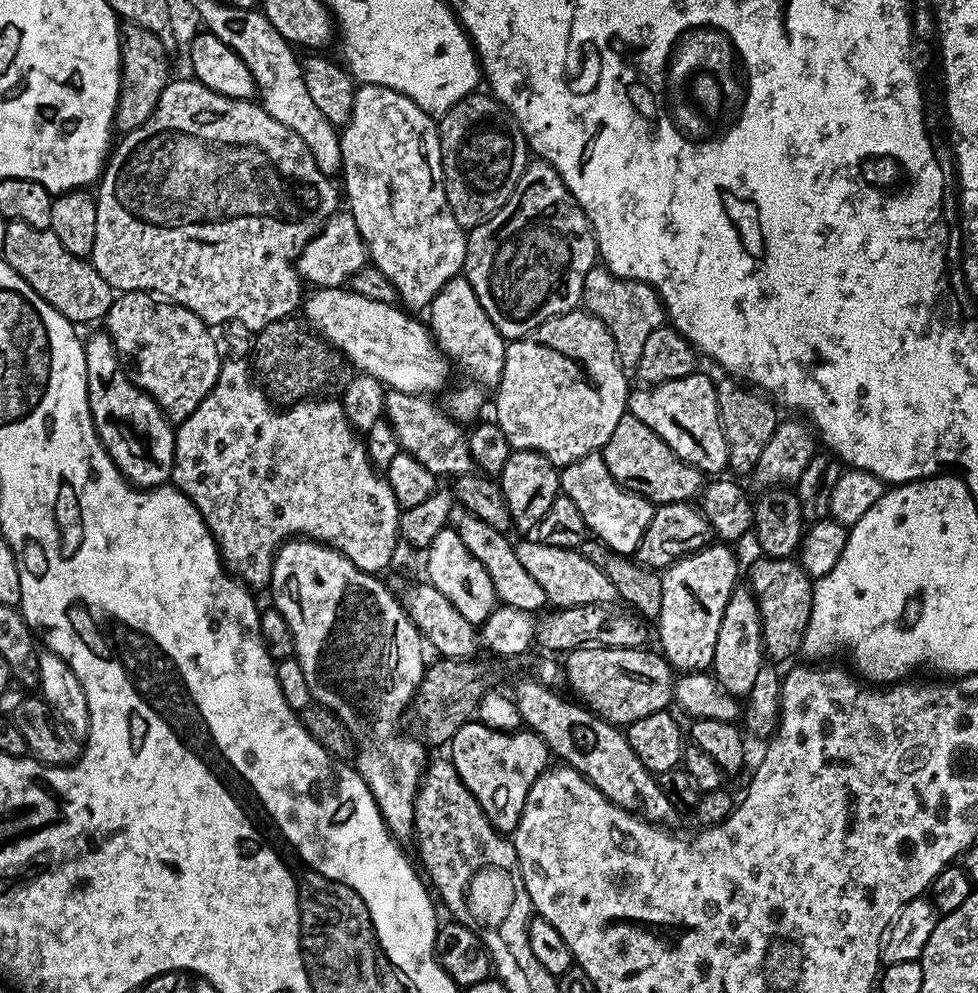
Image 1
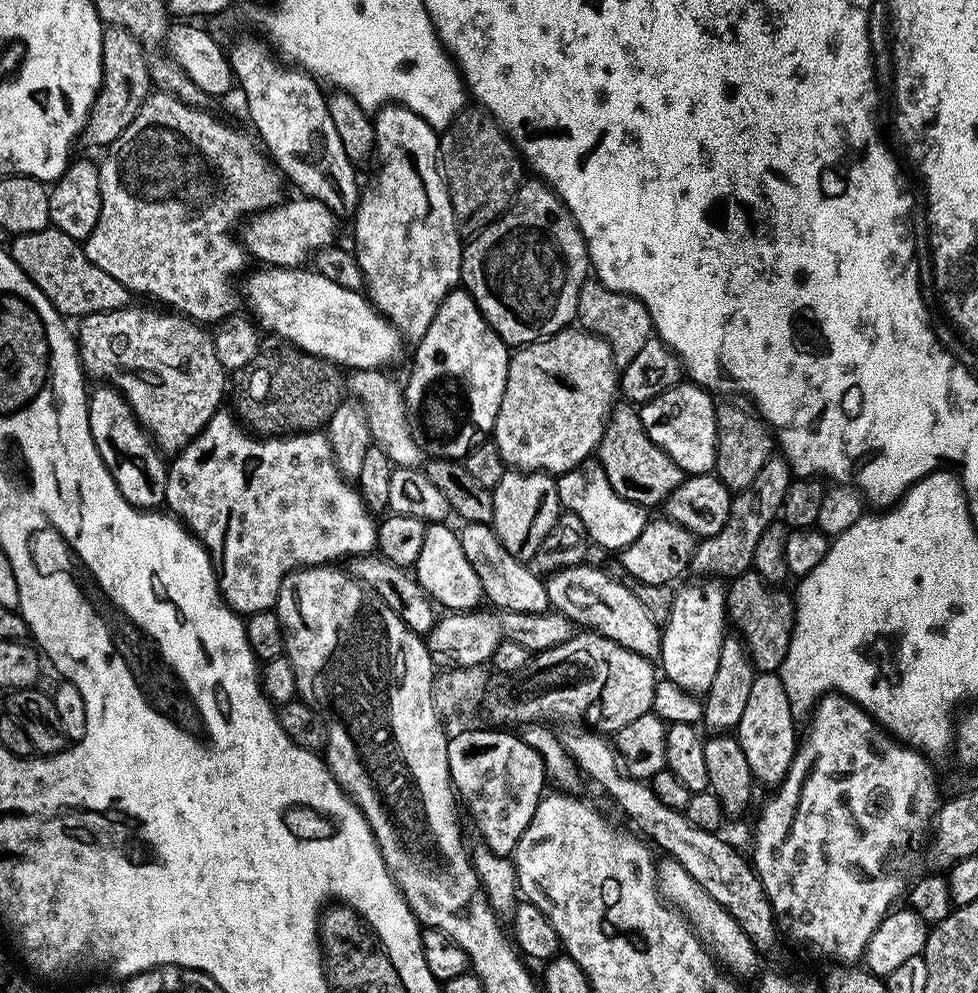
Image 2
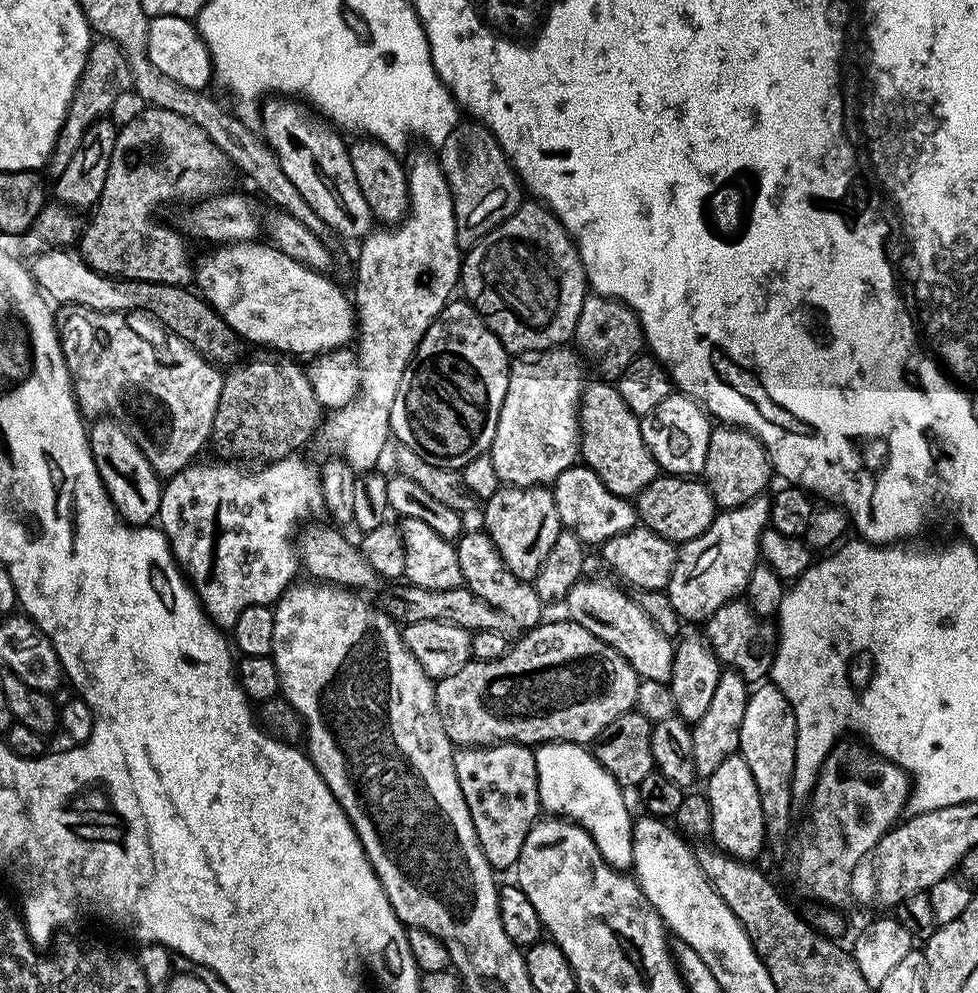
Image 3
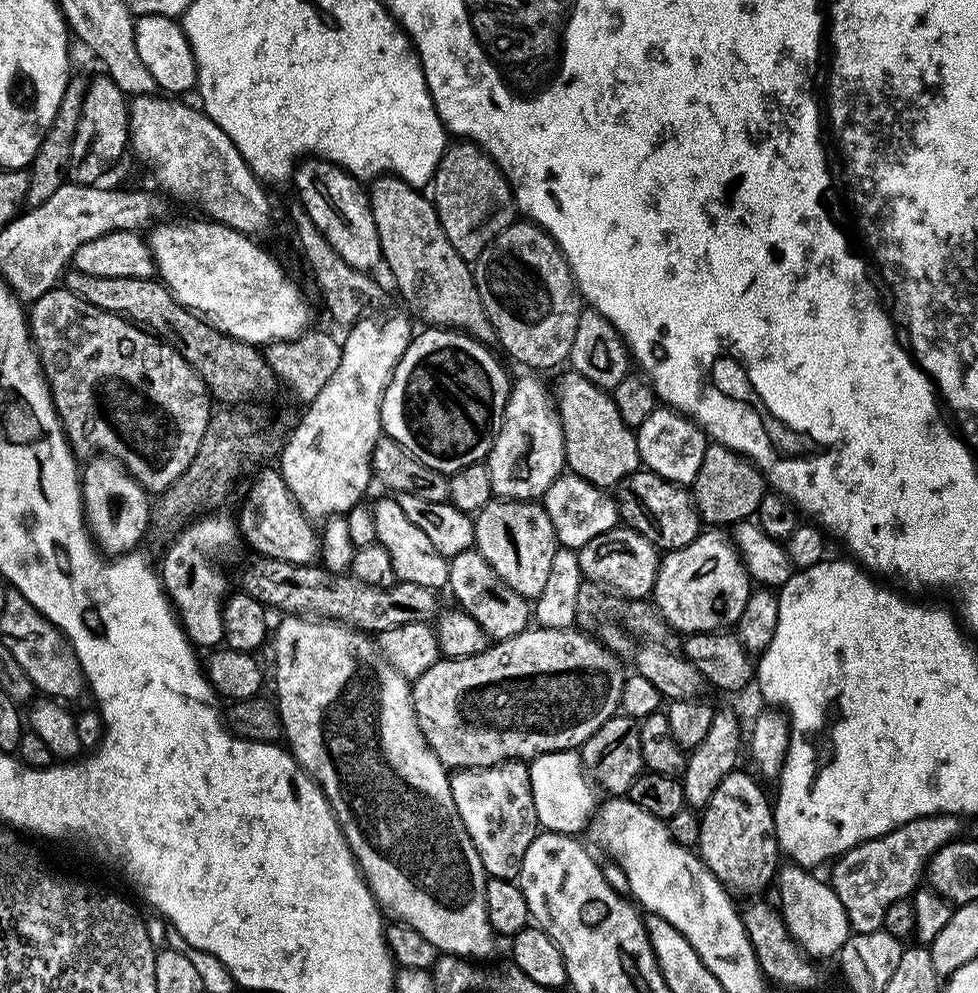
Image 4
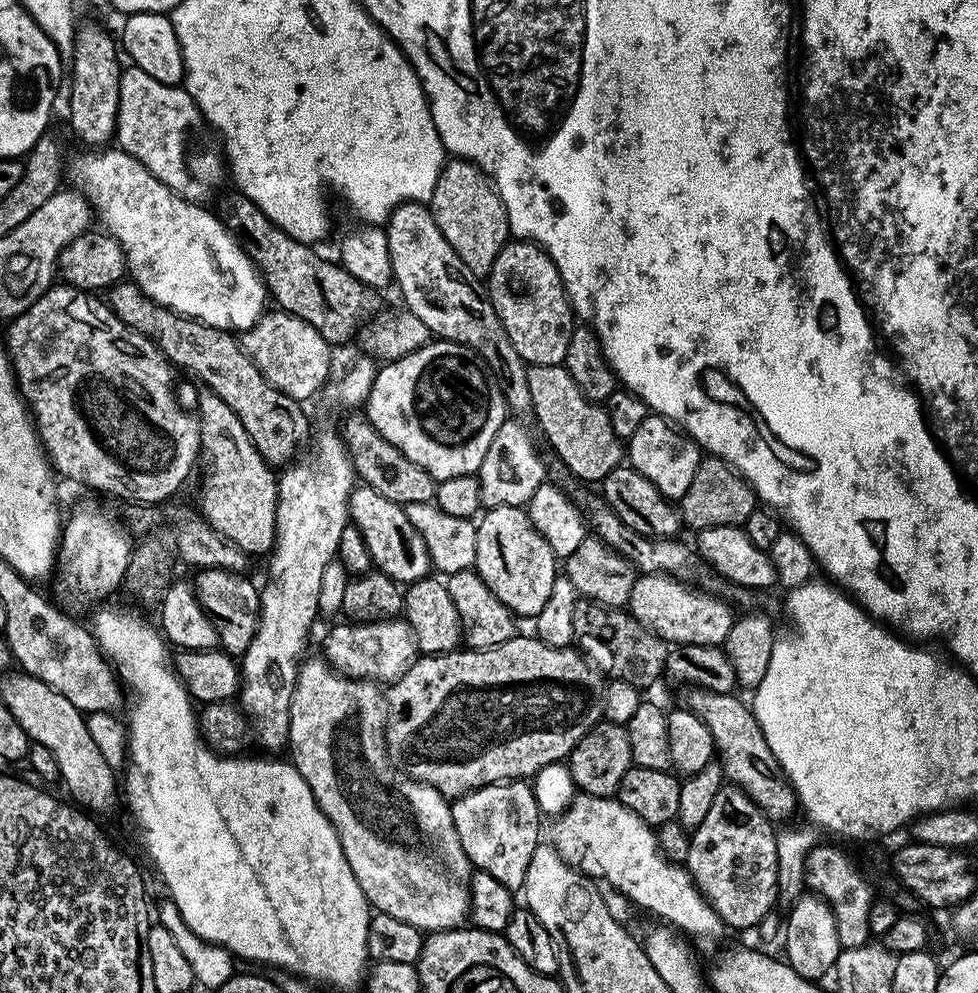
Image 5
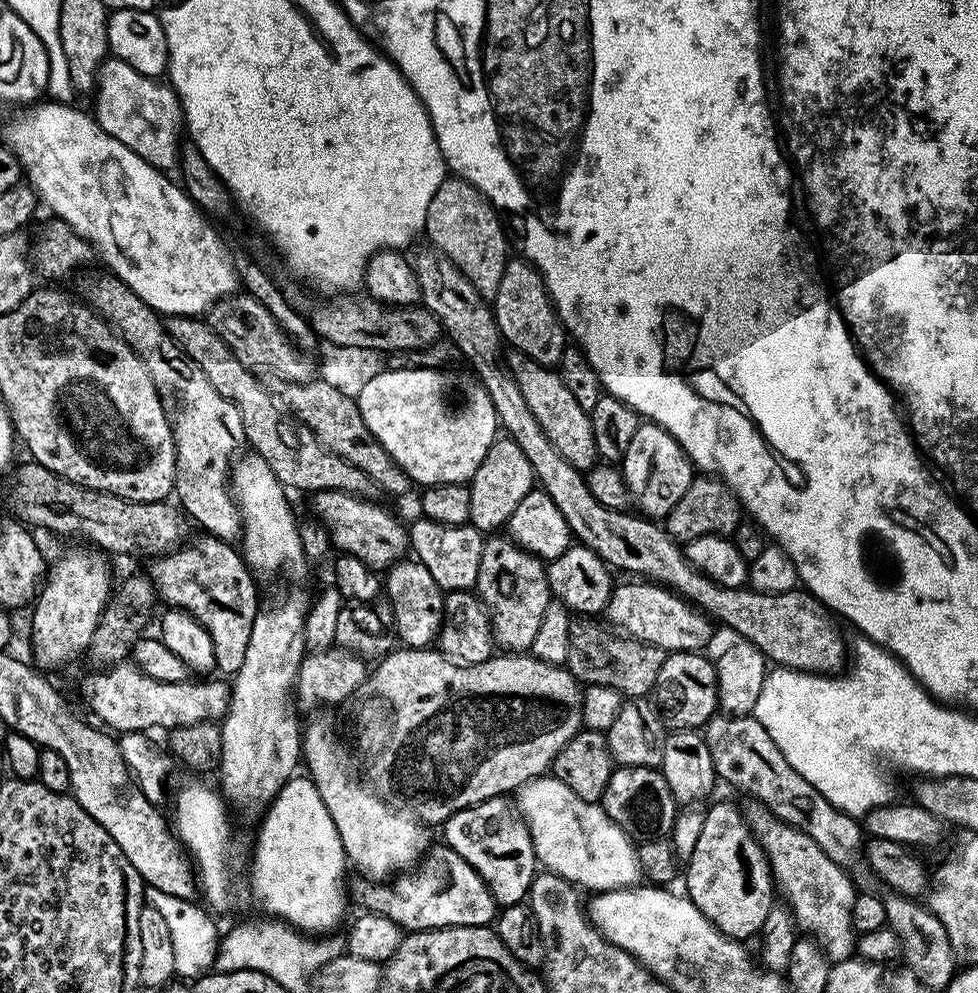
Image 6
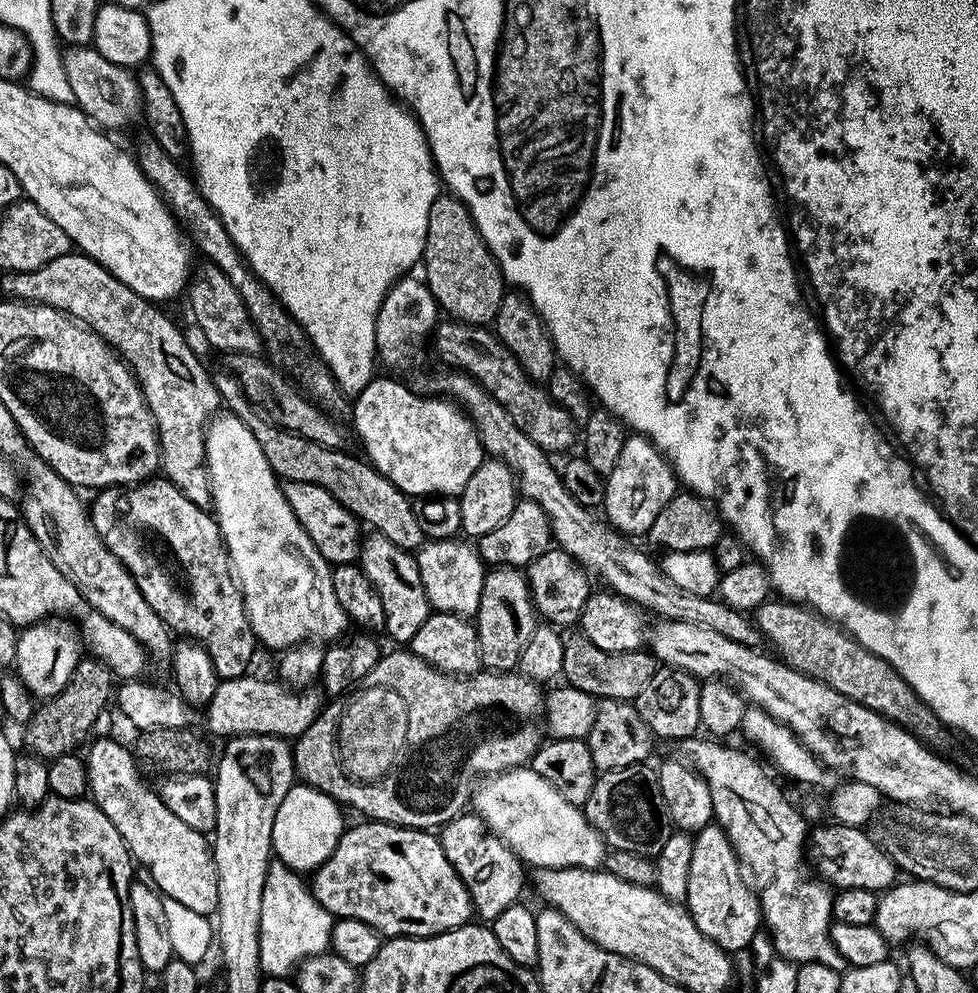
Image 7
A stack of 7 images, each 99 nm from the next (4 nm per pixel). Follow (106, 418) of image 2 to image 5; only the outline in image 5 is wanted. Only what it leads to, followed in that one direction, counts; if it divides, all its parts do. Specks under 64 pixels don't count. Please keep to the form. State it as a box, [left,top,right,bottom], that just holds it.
[54,501,134,609]

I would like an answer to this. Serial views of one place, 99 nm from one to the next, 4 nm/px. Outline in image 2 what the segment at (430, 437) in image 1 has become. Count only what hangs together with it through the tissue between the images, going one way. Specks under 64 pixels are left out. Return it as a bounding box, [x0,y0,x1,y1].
[346,368,426,468]

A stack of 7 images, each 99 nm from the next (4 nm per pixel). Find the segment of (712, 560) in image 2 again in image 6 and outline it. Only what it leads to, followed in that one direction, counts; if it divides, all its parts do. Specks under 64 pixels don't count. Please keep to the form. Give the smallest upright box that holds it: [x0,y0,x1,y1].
[606,582,713,654]

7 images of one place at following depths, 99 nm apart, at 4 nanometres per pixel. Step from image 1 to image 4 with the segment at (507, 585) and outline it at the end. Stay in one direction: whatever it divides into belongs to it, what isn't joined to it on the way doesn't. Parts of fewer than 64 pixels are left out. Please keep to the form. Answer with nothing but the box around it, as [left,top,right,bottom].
[447,547,534,642]

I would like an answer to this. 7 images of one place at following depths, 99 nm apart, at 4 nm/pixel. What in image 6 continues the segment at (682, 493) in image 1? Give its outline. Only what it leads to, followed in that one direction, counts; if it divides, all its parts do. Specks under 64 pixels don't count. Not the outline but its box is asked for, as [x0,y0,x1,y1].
[502,347,598,474]

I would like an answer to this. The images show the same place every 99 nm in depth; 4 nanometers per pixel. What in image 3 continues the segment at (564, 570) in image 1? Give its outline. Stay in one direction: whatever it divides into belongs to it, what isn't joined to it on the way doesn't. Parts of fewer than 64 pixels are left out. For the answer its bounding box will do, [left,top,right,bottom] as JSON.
[562,579,673,684]

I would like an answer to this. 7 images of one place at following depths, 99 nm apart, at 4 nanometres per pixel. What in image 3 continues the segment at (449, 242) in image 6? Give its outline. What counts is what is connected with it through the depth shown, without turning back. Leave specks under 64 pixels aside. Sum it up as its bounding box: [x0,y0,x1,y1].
[439,118,522,250]

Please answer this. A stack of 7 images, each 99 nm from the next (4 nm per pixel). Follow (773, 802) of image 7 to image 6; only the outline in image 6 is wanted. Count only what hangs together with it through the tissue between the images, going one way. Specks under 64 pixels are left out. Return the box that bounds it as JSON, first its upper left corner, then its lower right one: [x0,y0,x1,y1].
[742,802,858,964]

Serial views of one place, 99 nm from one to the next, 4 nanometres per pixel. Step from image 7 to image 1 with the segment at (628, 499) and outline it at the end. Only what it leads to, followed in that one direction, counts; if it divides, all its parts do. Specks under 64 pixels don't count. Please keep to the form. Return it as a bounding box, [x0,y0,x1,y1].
[628,374,728,474]

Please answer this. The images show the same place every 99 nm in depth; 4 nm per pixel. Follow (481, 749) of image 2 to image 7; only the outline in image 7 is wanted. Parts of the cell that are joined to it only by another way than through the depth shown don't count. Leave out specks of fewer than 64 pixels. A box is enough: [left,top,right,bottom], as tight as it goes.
[438,814,525,922]

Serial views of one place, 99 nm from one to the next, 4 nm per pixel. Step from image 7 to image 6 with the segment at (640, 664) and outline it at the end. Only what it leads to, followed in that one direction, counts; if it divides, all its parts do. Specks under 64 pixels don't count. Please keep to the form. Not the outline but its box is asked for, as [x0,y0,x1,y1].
[566,614,666,698]

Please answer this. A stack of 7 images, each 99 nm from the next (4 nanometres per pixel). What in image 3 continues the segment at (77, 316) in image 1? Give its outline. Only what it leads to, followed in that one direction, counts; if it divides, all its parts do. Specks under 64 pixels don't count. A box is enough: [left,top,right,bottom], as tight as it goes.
[30,246,241,366]

